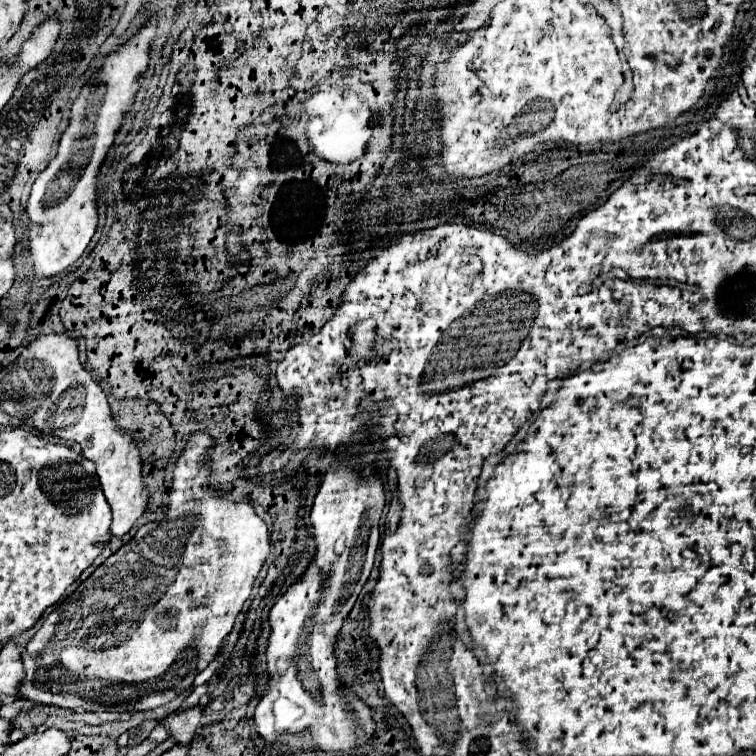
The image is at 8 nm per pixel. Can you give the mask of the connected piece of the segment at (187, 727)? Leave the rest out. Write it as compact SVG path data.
M190 707L184 711L174 711L164 719L164 725L168 727L170 735L178 741L178 743L190 743L194 739L196 727L200 725L200 717L202 717L202 707Z

